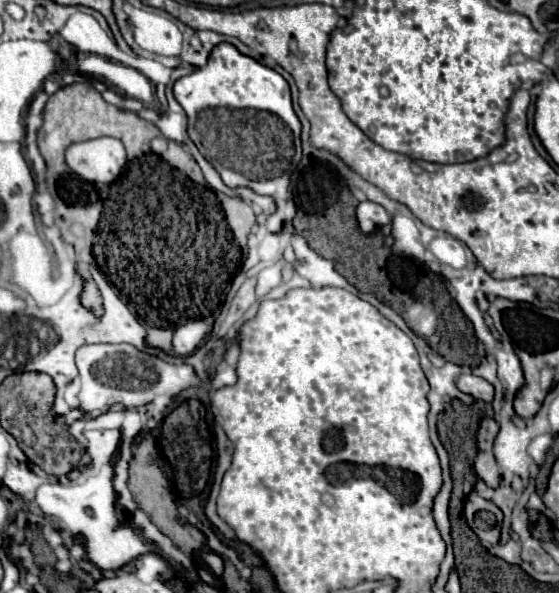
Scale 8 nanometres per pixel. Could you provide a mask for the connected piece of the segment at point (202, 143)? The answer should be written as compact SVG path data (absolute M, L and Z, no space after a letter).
M220 43L210 51L208 63L194 69L190 75L174 83L174 97L188 117L188 135L200 153L214 165L222 181L230 189L248 187L258 195L268 195L274 201L286 199L290 173L300 161L300 121L292 109L290 87L286 79L270 67L242 55L234 45Z

